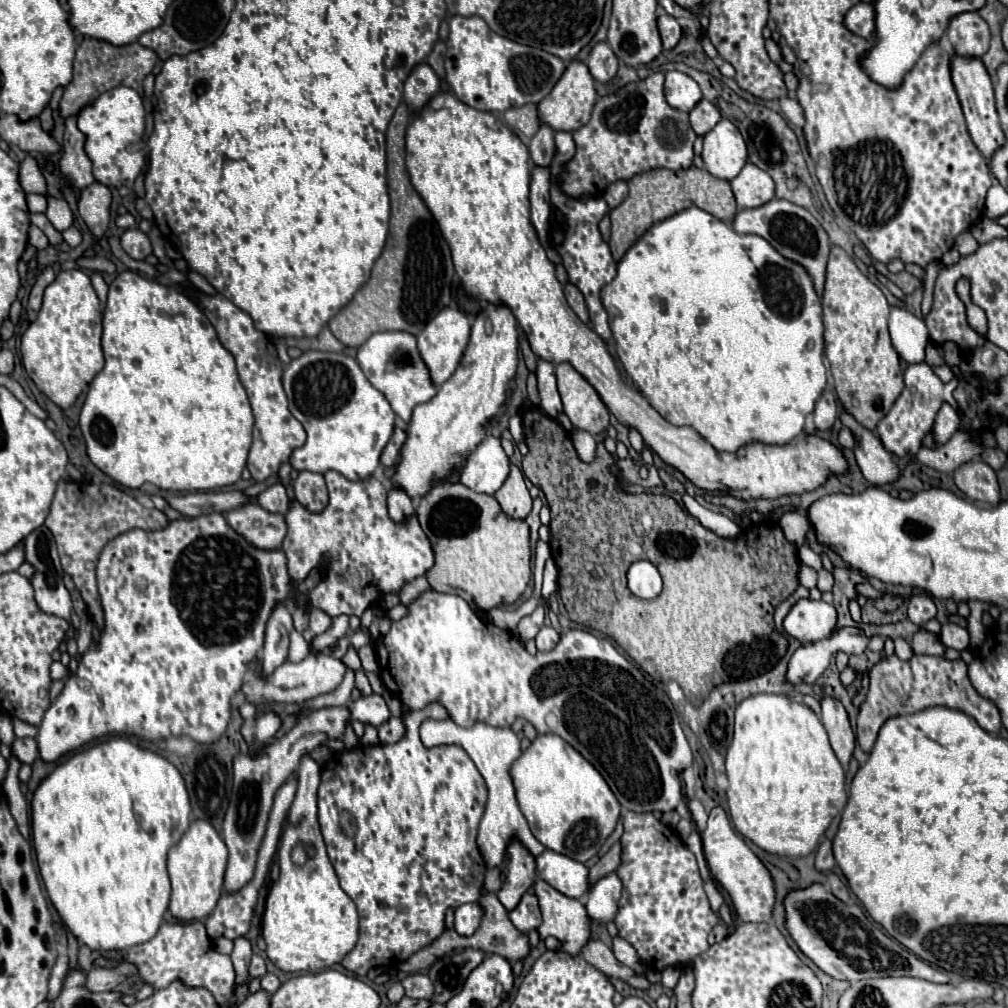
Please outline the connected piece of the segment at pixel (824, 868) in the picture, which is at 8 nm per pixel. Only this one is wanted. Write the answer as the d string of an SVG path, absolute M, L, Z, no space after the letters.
M822 838L822 840L820 840L814 866L816 866L818 872L828 872L828 870L832 870L832 868L836 866L834 856L832 856L832 842L830 842L828 838Z

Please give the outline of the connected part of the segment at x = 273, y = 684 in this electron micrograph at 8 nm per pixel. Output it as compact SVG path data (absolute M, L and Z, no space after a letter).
M308 654L298 664L284 662L282 666L278 666L274 670L274 674L270 678L254 676L250 682L246 682L242 686L242 692L254 704L272 704L272 702L294 702L294 704L302 704L304 700L310 700L314 696L328 694L328 692L336 690L338 684L342 682L344 672L346 672L346 666L342 664L342 660L332 658L330 654Z

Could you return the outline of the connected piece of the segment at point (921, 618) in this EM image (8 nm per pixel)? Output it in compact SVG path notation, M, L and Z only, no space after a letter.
M916 594L908 602L908 618L914 624L926 624L936 616L936 604L926 594Z

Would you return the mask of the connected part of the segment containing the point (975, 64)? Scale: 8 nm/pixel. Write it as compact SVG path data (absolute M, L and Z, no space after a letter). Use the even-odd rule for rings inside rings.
M954 56L952 58L952 82L954 82L956 94L958 94L960 104L962 104L966 126L968 126L968 132L972 136L972 142L982 152L982 156L986 160L990 160L994 156L994 152L1006 144L1006 136L1000 128L1000 120L998 120L998 114L996 114L996 106L994 106L992 78L988 76L982 60Z

